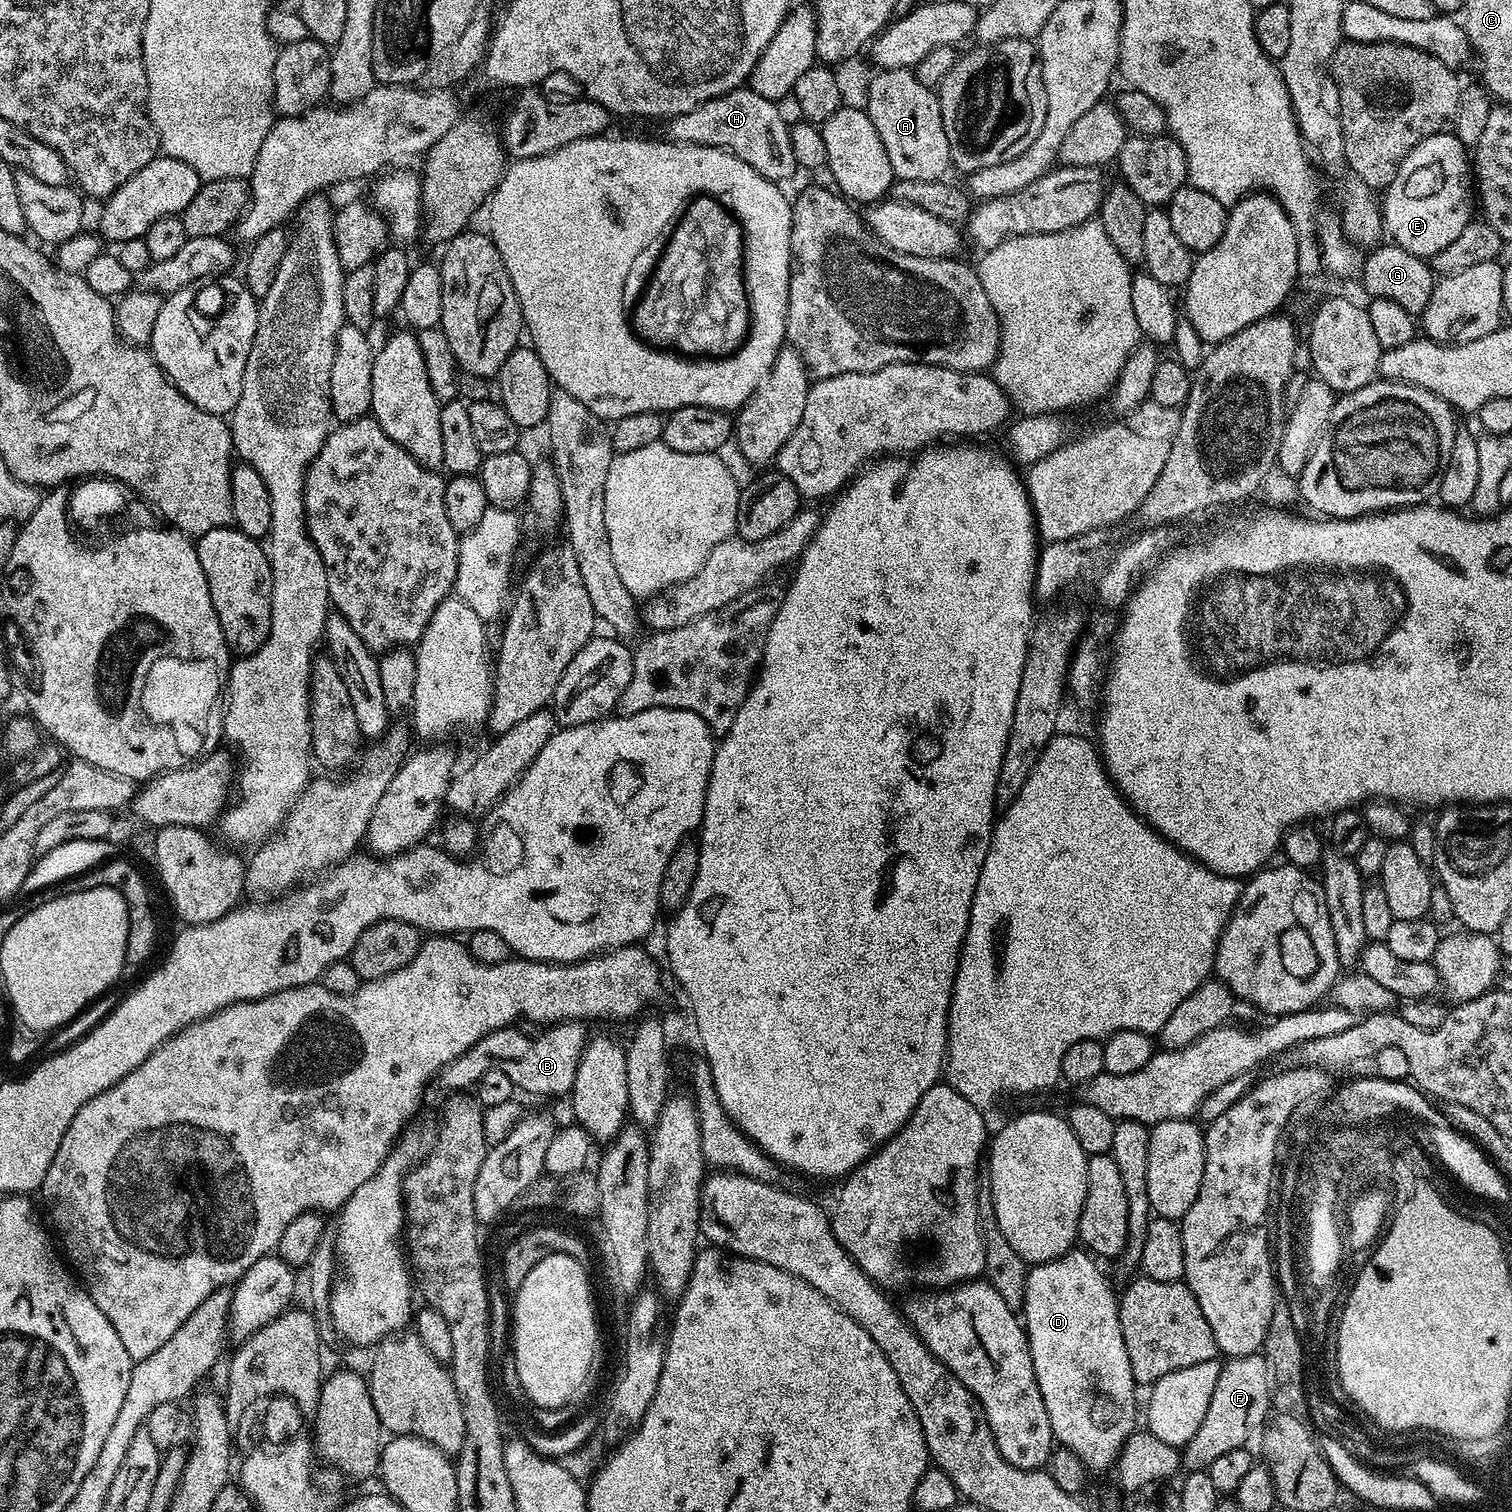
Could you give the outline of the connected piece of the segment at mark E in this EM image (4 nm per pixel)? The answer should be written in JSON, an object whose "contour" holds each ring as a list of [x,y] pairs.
{"contour":[[[1452,130],[1422,138],[1422,142],[1418,142],[1418,146],[1414,146],[1410,154],[1406,154],[1406,158],[1398,166],[1398,174],[1394,174],[1383,196],[1382,224],[1387,235],[1388,232],[1392,235],[1389,236],[1391,243],[1397,244],[1402,250],[1410,250],[1410,254],[1415,256],[1436,256],[1438,250],[1454,242],[1454,238],[1458,238],[1458,234],[1462,234],[1463,228],[1474,218],[1474,168],[1470,163],[1469,149]]]}

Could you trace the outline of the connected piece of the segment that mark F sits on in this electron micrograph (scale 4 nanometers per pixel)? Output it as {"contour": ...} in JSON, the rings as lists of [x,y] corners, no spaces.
{"contour":[[[1263,1355],[1238,1356],[1227,1363],[1218,1374],[1210,1406],[1206,1406],[1206,1415],[1202,1417],[1202,1426],[1198,1426],[1194,1438],[1190,1438],[1182,1449],[1182,1468],[1185,1473],[1205,1471],[1210,1462],[1217,1460],[1220,1455],[1245,1447],[1249,1443],[1247,1440],[1252,1435],[1255,1437],[1269,1419],[1273,1407],[1272,1382]]]}

